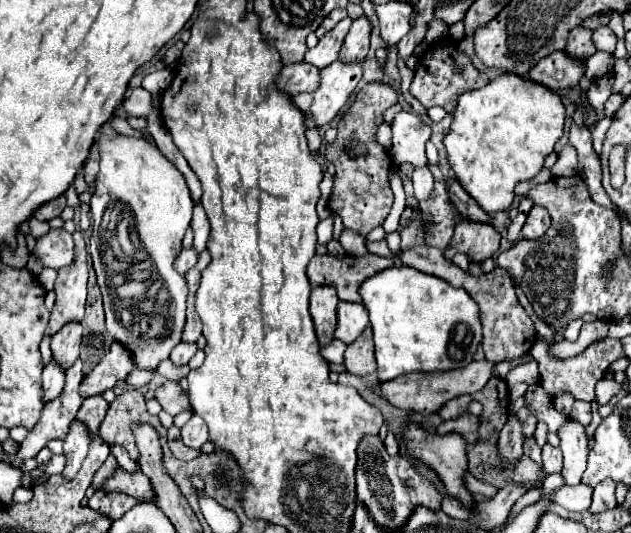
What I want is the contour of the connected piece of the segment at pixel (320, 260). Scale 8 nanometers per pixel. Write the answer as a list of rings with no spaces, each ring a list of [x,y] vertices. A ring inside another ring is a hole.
[[[316,255],[308,265],[308,279],[312,287],[318,285],[334,285],[338,289],[340,301],[360,303],[358,287],[364,279],[376,275],[392,267],[394,261],[390,257],[380,255]]]

